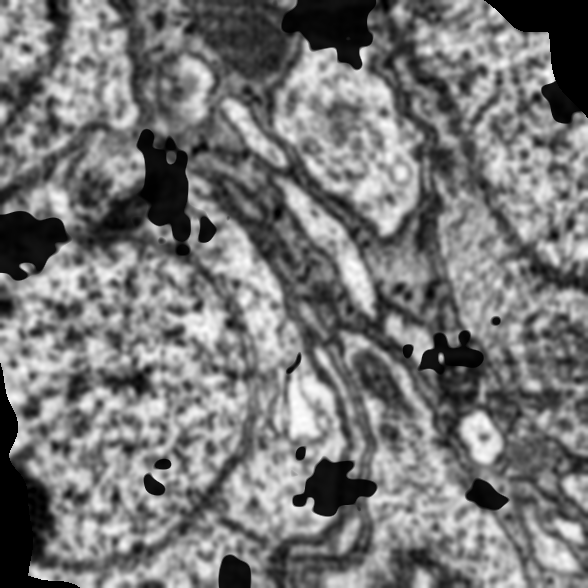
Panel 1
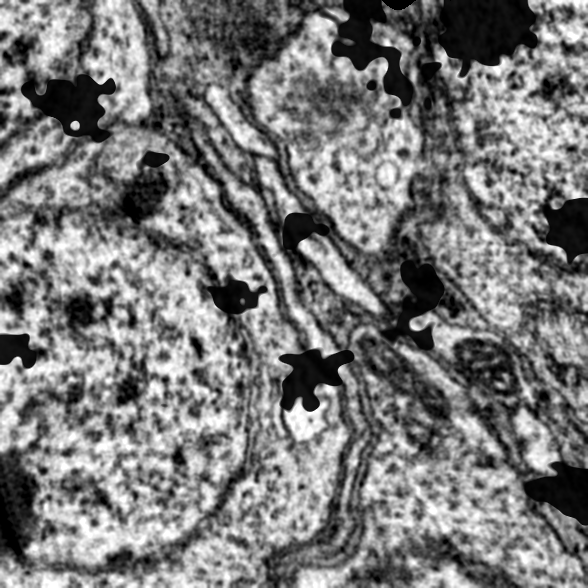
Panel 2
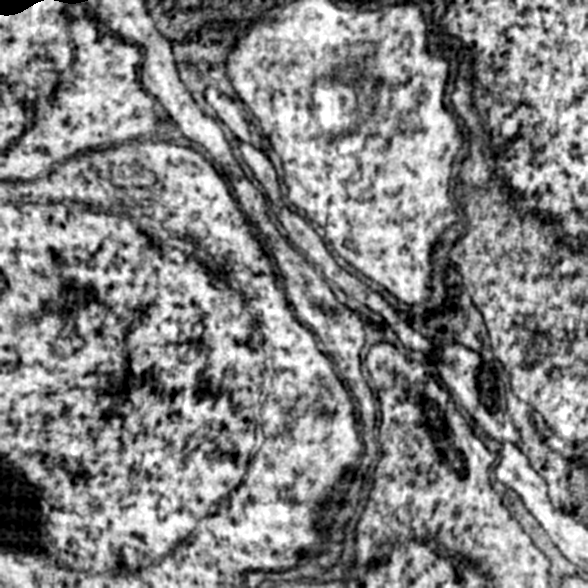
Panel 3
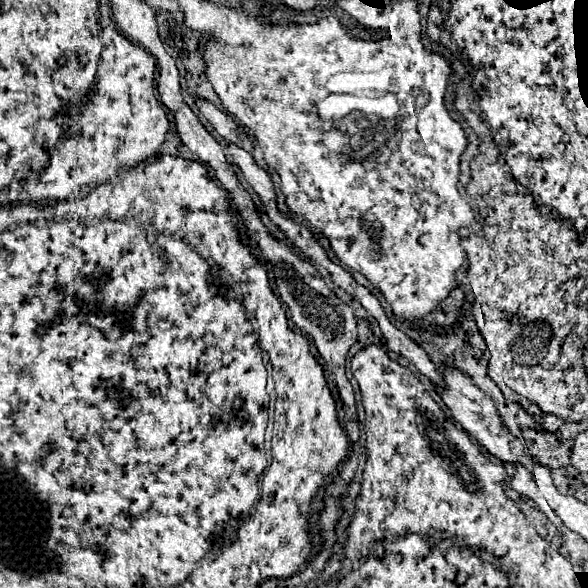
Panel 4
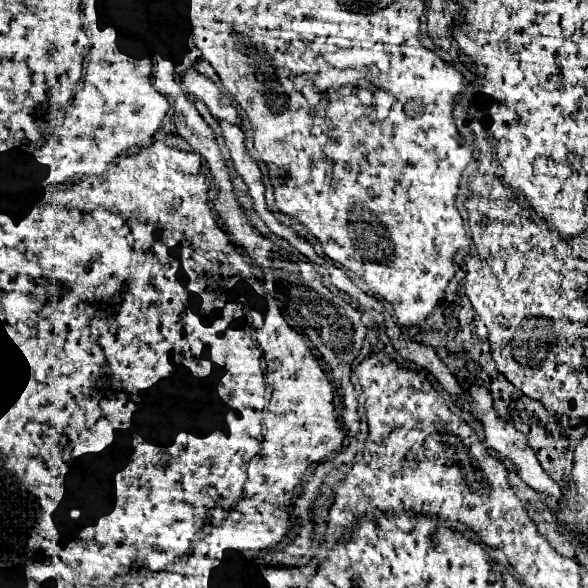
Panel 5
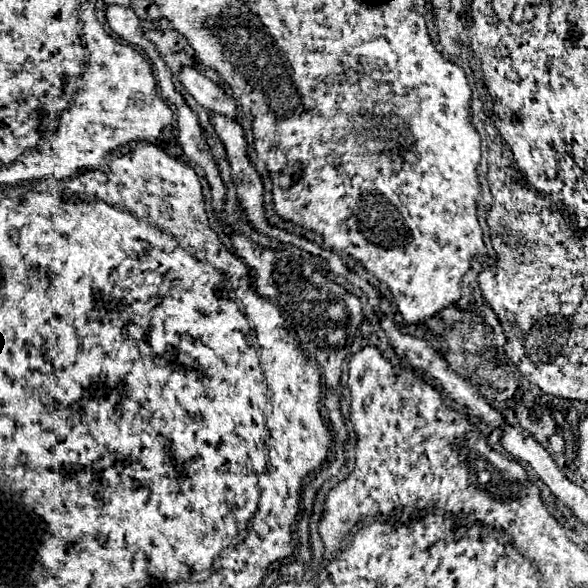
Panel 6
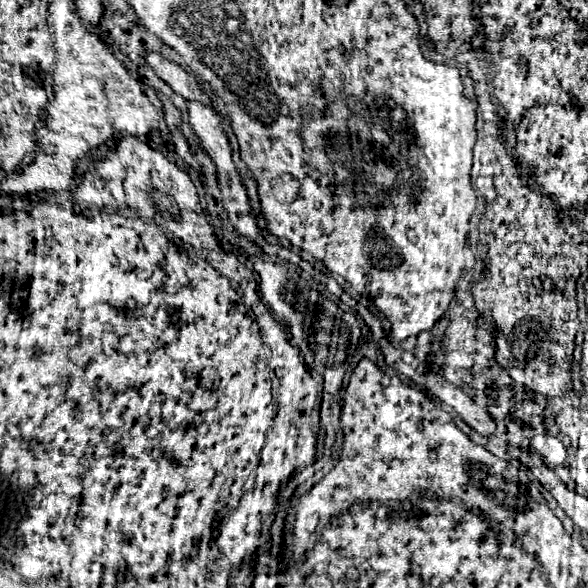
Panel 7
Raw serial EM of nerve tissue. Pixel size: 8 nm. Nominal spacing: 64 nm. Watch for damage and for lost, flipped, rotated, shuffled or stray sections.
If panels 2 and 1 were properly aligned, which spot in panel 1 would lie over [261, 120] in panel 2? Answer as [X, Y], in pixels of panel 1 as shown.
[266, 125]

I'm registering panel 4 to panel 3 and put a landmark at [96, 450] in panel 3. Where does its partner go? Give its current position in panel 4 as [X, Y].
[106, 462]

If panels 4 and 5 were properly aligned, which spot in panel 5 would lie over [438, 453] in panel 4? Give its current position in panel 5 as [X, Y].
[439, 444]

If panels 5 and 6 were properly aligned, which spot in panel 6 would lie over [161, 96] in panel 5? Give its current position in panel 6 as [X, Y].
[162, 102]

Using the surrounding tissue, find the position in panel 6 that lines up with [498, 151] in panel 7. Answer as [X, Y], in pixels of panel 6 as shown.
[505, 149]

